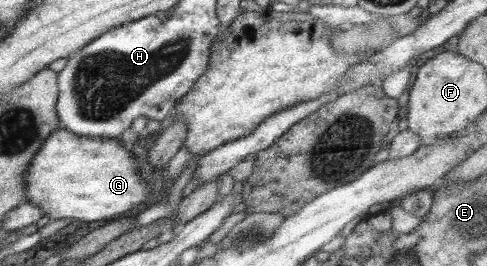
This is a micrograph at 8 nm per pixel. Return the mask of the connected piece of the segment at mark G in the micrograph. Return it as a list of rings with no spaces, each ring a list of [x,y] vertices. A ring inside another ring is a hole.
[[[57,128],[45,140],[43,144],[36,150],[36,153],[32,156],[33,160],[29,162],[29,168],[27,168],[27,174],[25,174],[25,188],[24,198],[21,199],[20,204],[25,201],[31,203],[33,206],[41,209],[42,216],[47,216],[50,220],[65,219],[65,220],[81,220],[81,222],[95,222],[95,220],[113,219],[130,214],[130,212],[139,210],[139,203],[143,202],[149,195],[149,188],[140,178],[139,170],[137,169],[137,162],[130,151],[123,148],[123,145],[119,143],[117,138],[97,138],[96,136],[77,136],[72,132],[66,131],[63,128]]]

